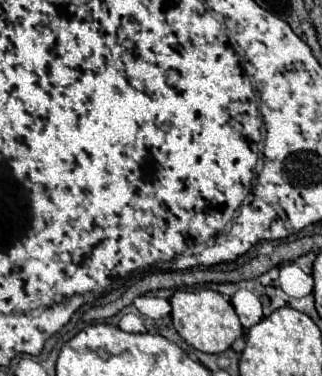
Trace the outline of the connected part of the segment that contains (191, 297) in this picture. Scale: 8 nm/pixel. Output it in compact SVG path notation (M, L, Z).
M192 289L192 291L174 291L170 297L172 305L172 323L180 337L194 349L202 353L222 353L230 349L230 345L244 335L240 319L232 307L232 303L212 289Z

